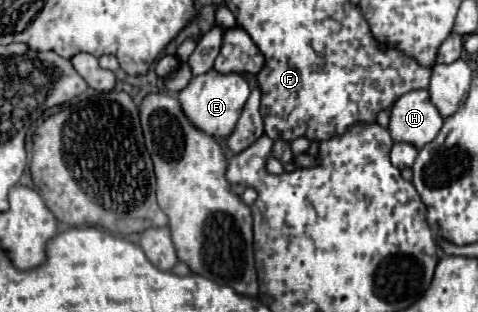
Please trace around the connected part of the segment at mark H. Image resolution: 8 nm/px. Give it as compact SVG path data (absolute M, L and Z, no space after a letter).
M416 89L404 93L394 103L388 131L394 141L404 141L422 149L438 135L442 121L444 119L438 113L438 109L432 105L428 91Z

